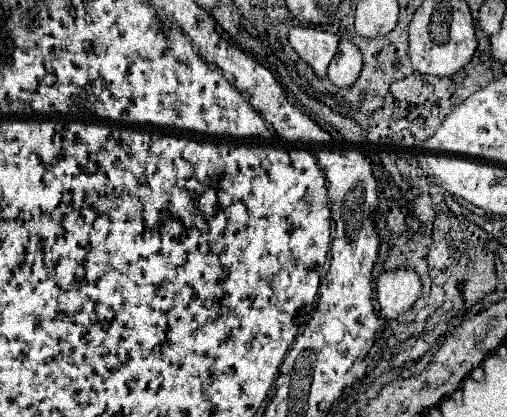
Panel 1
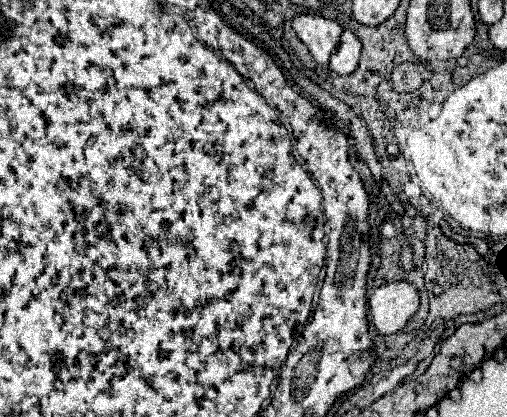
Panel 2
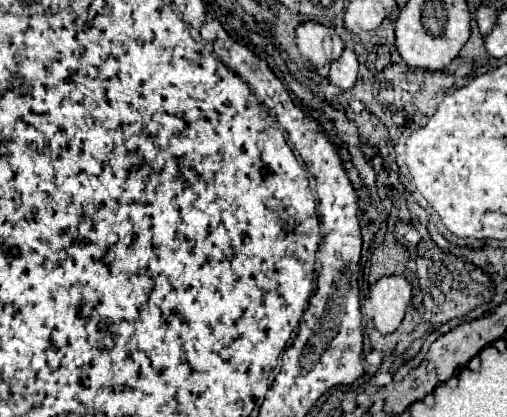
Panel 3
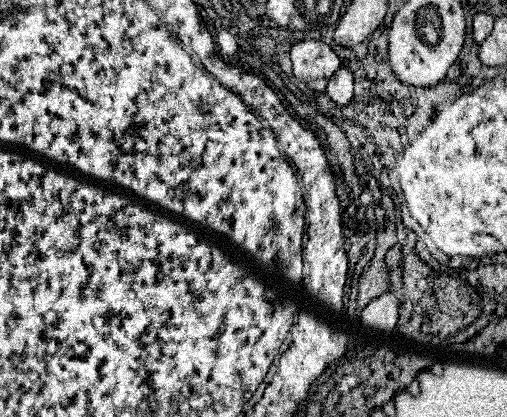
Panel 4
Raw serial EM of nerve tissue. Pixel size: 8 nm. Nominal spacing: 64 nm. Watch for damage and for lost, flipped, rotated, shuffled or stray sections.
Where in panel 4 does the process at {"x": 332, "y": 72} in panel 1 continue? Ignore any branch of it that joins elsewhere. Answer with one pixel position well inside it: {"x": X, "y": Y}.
{"x": 341, "y": 89}

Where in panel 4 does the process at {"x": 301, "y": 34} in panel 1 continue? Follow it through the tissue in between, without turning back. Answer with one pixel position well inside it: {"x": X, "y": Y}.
{"x": 314, "y": 63}

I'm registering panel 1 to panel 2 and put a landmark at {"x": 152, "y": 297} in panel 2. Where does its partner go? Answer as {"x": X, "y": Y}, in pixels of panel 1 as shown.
{"x": 153, "y": 286}

